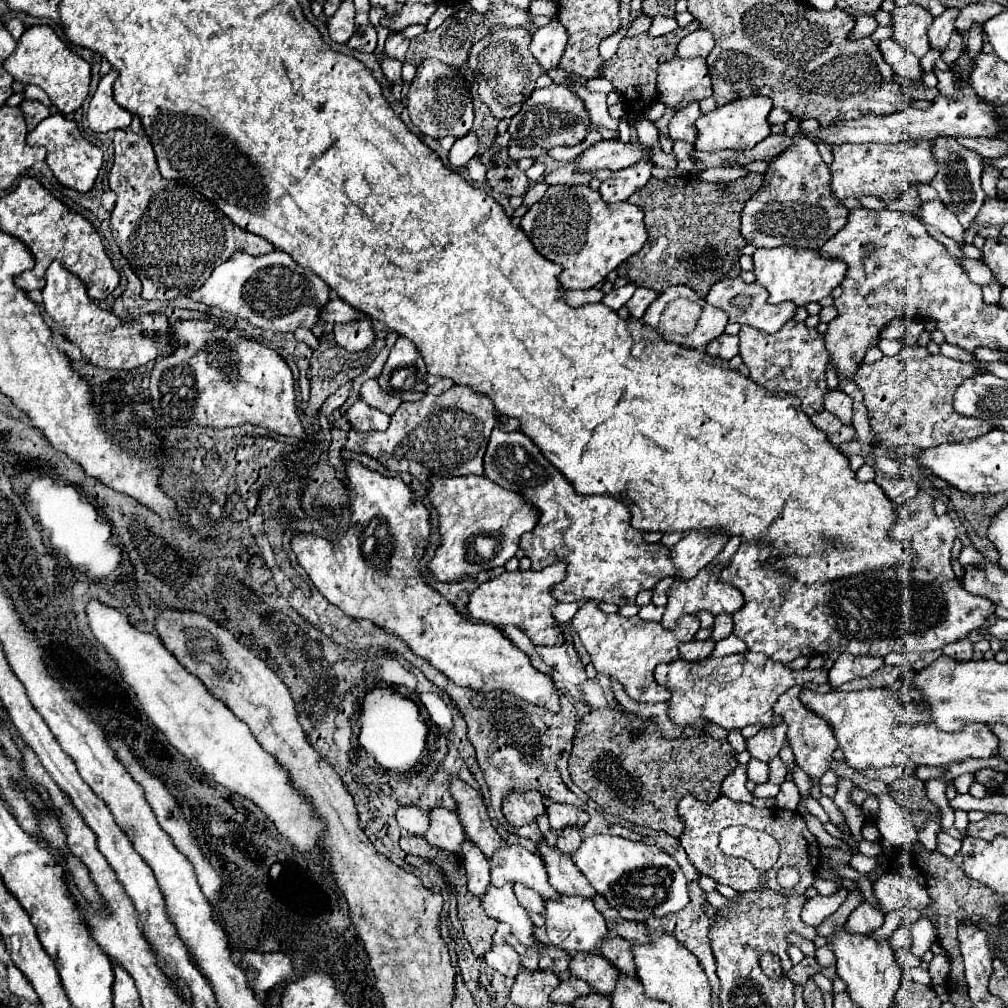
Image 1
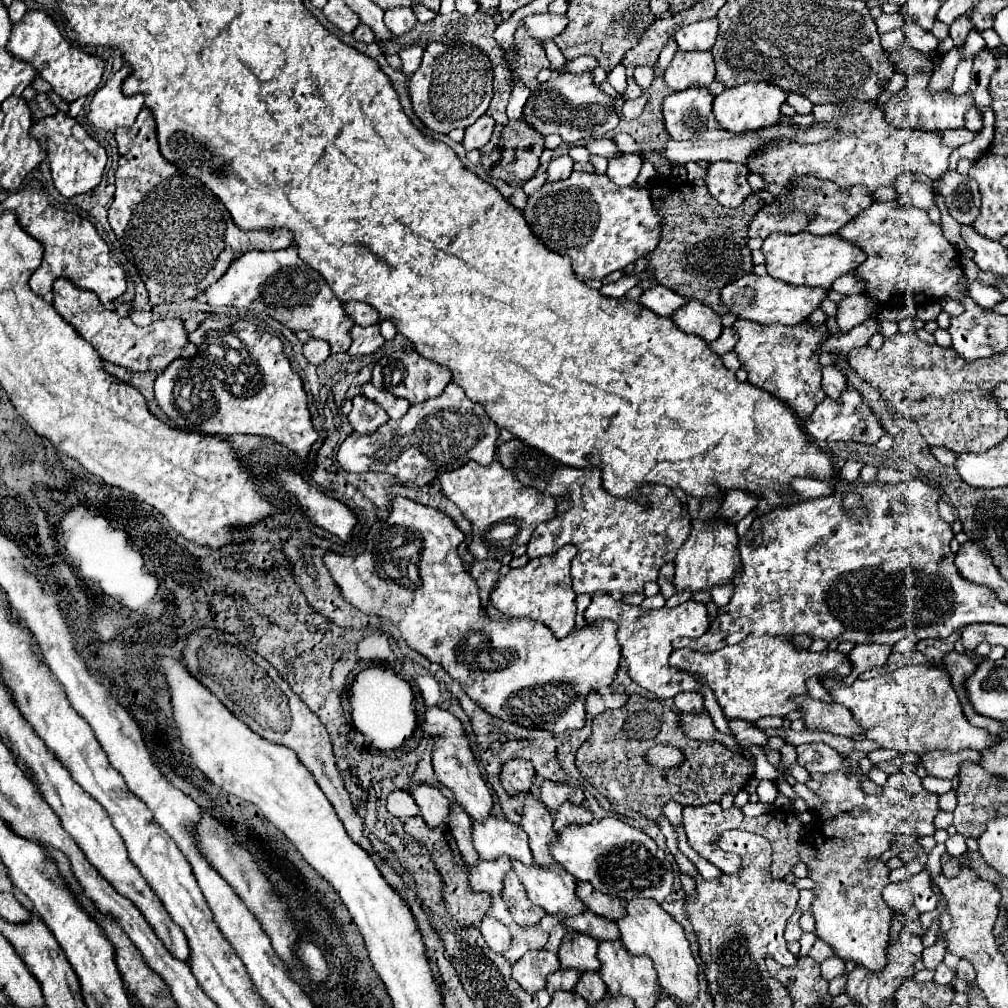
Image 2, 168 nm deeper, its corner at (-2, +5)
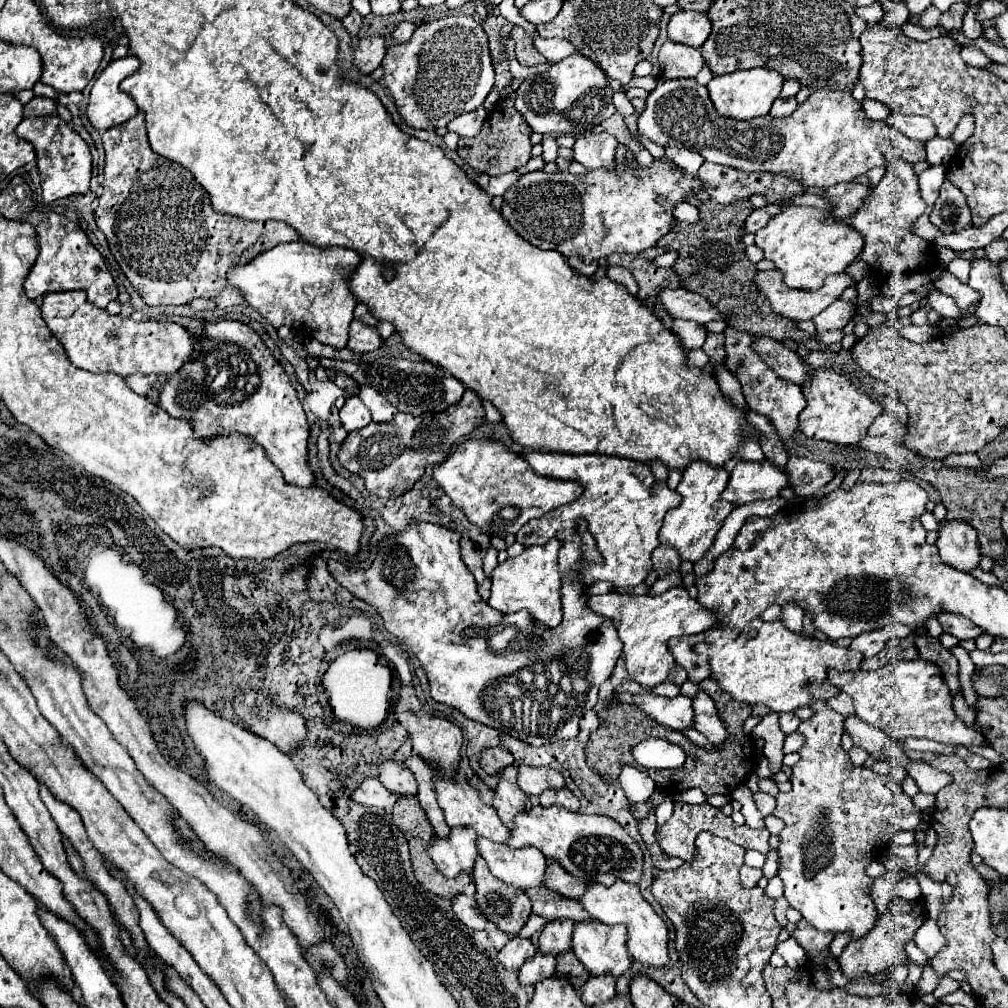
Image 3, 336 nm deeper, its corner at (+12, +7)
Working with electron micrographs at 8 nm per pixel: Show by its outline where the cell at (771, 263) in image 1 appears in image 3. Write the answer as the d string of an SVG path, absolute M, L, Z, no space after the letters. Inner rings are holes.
M784 207L766 227L756 231L756 245L764 251L764 259L782 271L784 283L794 289L818 289L828 275L842 273L862 251L862 235L846 223L824 223L824 211L816 207Z

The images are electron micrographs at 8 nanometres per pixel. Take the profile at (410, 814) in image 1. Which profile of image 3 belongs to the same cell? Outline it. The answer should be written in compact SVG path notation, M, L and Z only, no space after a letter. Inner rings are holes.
M366 779L354 791L352 799L362 805L370 805L370 807L378 807L378 809L392 809L394 803L398 801L398 795L394 795L392 791L382 787L382 783L378 779Z

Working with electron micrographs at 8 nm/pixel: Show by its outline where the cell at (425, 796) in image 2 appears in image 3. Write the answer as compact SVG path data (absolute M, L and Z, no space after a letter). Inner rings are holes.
M384 761L380 765L380 777L378 779L388 791L394 791L394 793L406 795L406 797L416 795L416 779L414 779L412 771L406 767L400 767L394 761Z

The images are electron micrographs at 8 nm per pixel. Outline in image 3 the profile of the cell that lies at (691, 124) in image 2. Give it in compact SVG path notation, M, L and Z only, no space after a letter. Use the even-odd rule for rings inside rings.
M672 79L662 81L646 99L646 109L638 119L638 131L650 141L662 147L682 147L698 151L706 161L730 165L738 171L766 171L772 175L788 175L788 179L798 179L802 185L830 187L836 183L850 183L858 175L866 175L872 167L888 167L894 159L906 159L908 163L926 161L926 147L918 140L904 137L900 131L884 121L872 121L866 117L862 105L850 95L850 91L828 91L820 89L812 93L806 103L802 103L788 117L762 115L750 121L736 121L720 117L708 97L708 89L698 85L696 79Z

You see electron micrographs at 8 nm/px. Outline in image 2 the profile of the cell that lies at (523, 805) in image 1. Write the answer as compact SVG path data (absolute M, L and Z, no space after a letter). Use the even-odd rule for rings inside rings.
M510 759L504 763L500 771L500 781L508 791L508 795L528 791L532 787L532 779L534 779L534 767L526 759Z

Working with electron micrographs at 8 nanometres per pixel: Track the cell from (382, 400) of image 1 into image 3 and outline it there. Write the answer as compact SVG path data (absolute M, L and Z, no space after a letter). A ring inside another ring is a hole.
M362 385L360 389L358 389L358 397L364 401L364 405L370 409L370 413L372 413L372 421L376 421L376 423L382 423L382 421L390 421L396 413L398 413L398 409L394 407L394 405L390 405L378 391L374 391L372 387L366 387L366 385Z

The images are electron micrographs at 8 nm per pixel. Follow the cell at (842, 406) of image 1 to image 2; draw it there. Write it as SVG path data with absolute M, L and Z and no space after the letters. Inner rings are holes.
M828 365L828 367L822 367L822 389L828 397L840 397L840 393L848 387L846 383L846 377L842 375L842 371L834 365Z

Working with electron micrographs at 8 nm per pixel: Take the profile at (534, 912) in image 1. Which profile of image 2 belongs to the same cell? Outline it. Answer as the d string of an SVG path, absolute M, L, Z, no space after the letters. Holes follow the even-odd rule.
M508 873L504 877L504 887L502 887L502 899L506 901L506 907L512 915L512 919L520 925L520 927L532 927L536 925L546 913L544 909L540 909L538 905L534 905L532 901L528 901L528 895L524 893L524 887L520 885L516 873Z

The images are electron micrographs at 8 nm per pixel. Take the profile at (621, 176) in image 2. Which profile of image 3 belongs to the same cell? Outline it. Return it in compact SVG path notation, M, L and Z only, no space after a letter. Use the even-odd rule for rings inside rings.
M590 133L586 137L576 139L574 159L582 163L588 171L616 167L616 149L618 141L610 133Z

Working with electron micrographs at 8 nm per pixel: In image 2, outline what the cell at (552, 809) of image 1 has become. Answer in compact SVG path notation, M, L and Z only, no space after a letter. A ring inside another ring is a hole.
M542 781L540 783L540 801L548 805L548 809L556 811L564 801L582 803L584 793L582 789L570 785L570 783L554 783L554 781Z

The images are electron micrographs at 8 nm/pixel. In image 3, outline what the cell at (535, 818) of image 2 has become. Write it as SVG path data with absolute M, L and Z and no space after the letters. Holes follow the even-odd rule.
M500 779L498 789L494 793L494 801L492 801L494 809L498 811L498 817L502 819L502 823L512 829L514 827L514 817L522 811L526 811L528 807L528 797L518 789L516 783L504 781Z

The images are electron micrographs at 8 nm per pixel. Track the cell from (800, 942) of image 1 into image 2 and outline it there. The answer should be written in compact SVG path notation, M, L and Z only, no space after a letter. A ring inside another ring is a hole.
M796 909L796 911L792 913L792 917L788 919L786 933L784 933L786 941L798 941L798 939L800 939L800 935L804 933L804 931L800 929L800 925L798 925L798 919L800 919L800 915L802 915L802 909Z

